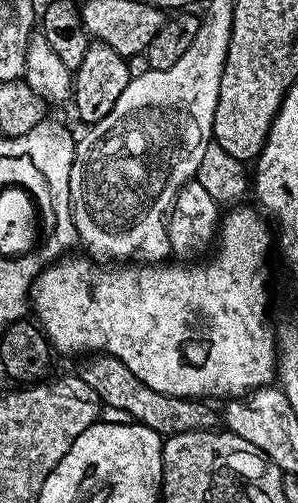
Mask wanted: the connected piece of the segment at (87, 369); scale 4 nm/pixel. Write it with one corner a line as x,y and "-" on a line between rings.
90,355
80,370
80,376
92,391
96,391
99,402
103,406
116,407
117,410
126,411
132,422
144,427
152,427
152,431
159,433
163,439
172,435
180,435
184,431
200,431
213,429
219,424
220,417
209,409
207,402
193,397
173,397
164,395
160,391
152,391
148,383
140,383
124,363
115,357
105,355

